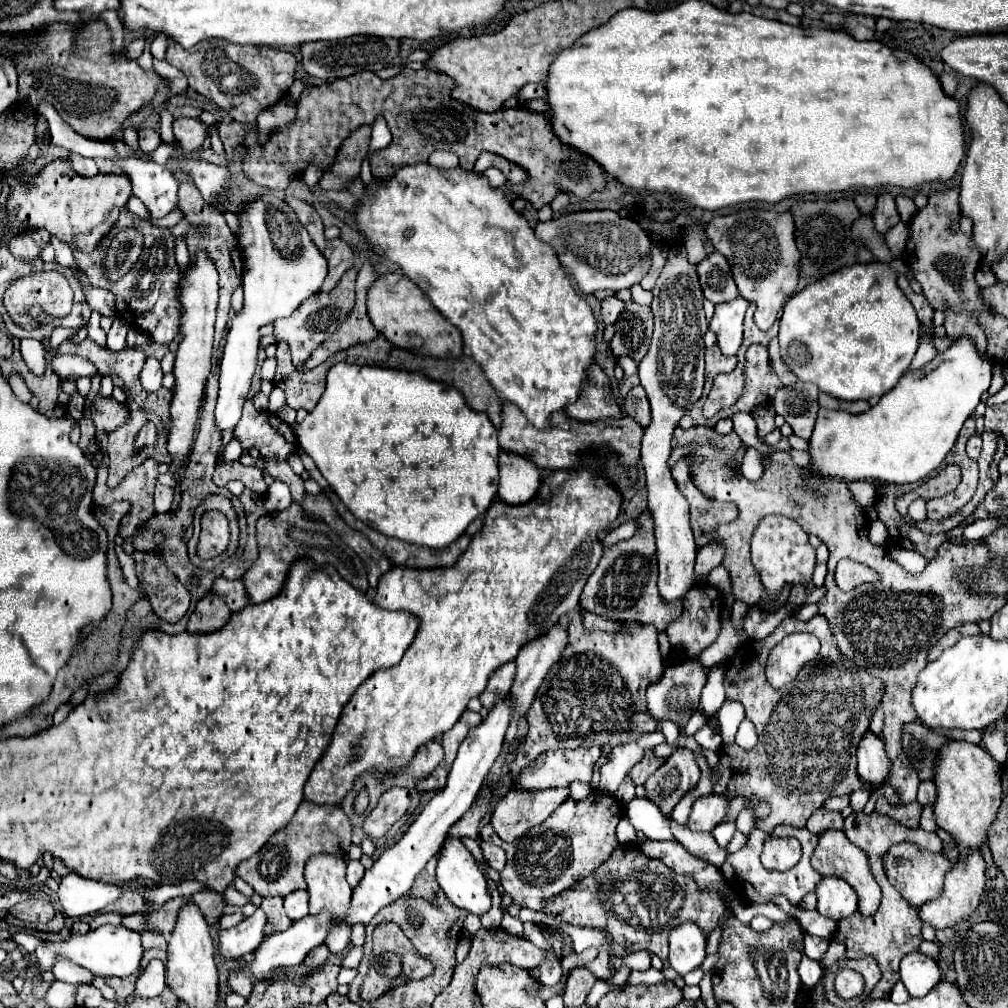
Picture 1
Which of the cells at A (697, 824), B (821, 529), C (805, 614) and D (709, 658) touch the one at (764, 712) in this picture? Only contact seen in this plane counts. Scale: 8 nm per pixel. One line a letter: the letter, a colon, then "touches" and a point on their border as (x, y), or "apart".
A: touches (721, 796)
B: touches (852, 659)
C: touches (801, 620)
D: touches (733, 654)

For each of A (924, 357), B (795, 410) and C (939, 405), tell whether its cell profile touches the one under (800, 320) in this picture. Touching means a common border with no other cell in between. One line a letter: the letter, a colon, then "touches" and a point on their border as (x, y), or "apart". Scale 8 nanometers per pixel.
A: touches (914, 353)
B: touches (811, 382)
C: touches (893, 386)

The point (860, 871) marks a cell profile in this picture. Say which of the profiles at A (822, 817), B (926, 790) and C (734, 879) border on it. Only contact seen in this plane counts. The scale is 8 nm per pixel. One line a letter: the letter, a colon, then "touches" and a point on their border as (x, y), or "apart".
A: touches (829, 828)
B: apart
C: touches (811, 858)

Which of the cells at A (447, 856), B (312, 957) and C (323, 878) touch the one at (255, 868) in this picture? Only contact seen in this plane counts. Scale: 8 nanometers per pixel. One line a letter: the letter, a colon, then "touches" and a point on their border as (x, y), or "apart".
A: apart
B: apart
C: touches (317, 854)

